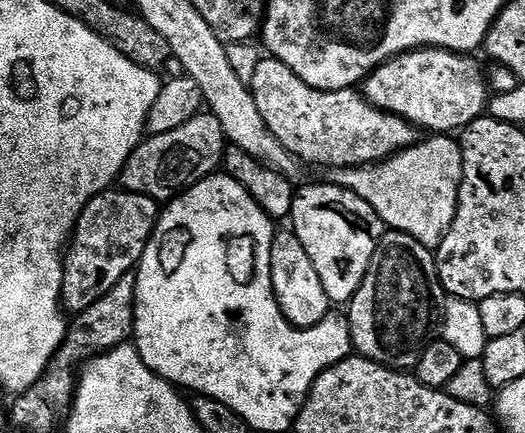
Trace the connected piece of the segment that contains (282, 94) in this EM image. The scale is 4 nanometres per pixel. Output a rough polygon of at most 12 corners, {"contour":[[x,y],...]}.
{"contour":[[275,59],[250,88],[274,139],[328,171],[418,140],[355,88],[315,89]]}

